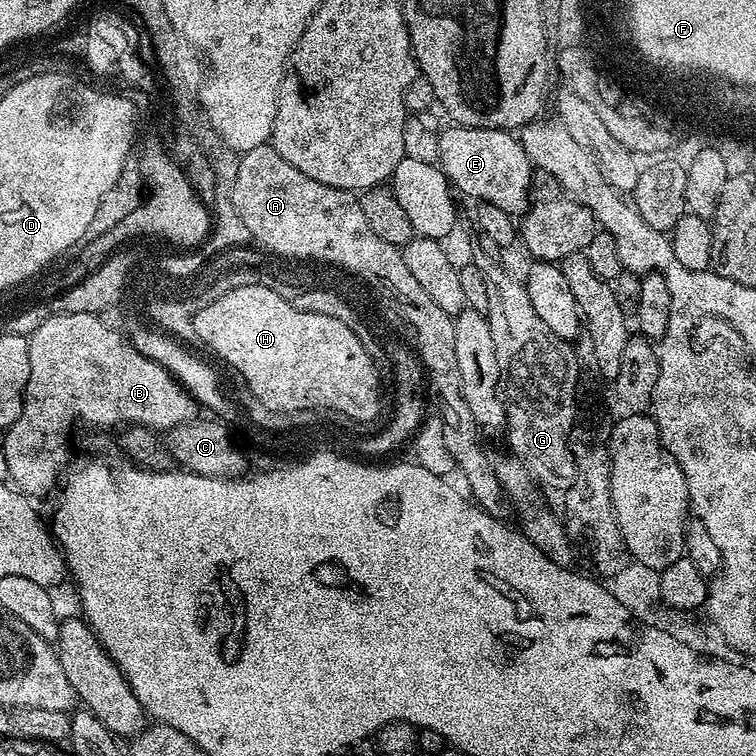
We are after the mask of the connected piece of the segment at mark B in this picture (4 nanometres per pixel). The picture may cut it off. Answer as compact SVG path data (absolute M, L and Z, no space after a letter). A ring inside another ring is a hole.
M58 314L46 318L46 322L42 322L42 326L38 326L38 330L34 330L31 336L27 337L28 349L30 350L30 378L34 382L39 380L50 380L54 382L56 393L65 391L74 391L74 393L82 396L93 395L102 402L110 403L116 407L116 412L124 420L129 420L127 423L132 426L139 426L141 428L151 428L153 430L167 430L174 427L175 424L184 424L186 421L193 419L197 415L196 408L198 409L197 401L194 399L191 392L176 379L175 376L164 369L158 362L154 362L150 358L146 358L132 345L131 339L123 331L115 332L108 330L102 323L99 322L98 316L91 316L90 314Z

